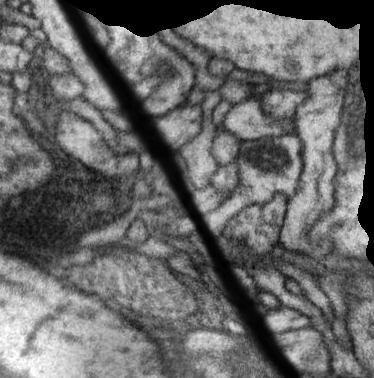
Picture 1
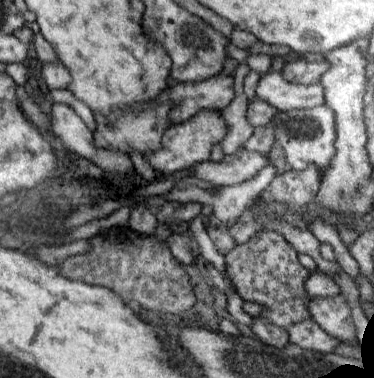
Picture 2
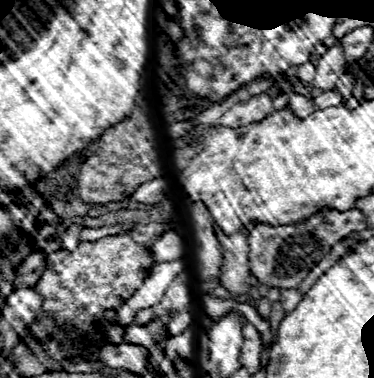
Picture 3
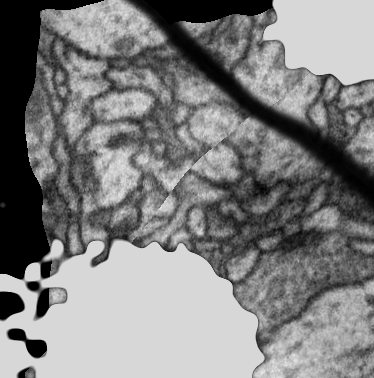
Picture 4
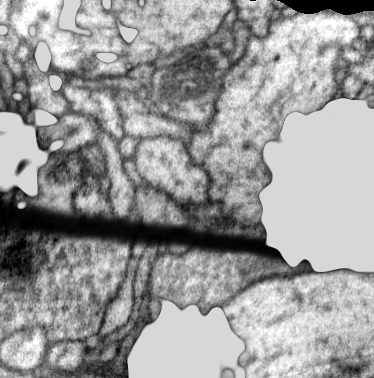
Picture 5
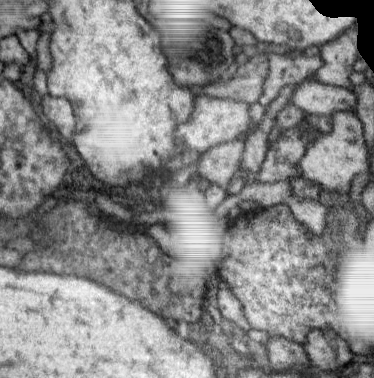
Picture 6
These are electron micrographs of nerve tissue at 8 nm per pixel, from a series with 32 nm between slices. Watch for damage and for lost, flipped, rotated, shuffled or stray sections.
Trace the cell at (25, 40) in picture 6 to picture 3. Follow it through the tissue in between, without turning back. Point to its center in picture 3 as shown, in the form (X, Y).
(321, 102)

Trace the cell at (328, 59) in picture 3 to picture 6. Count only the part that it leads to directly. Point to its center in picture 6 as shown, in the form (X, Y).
(8, 50)

